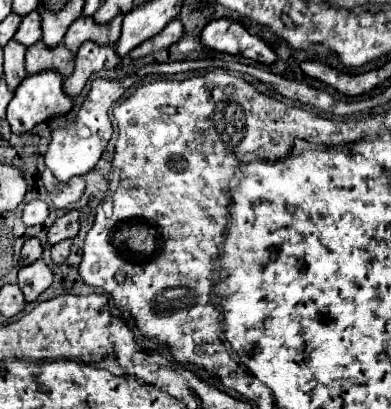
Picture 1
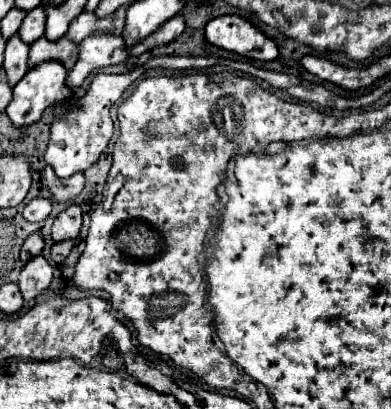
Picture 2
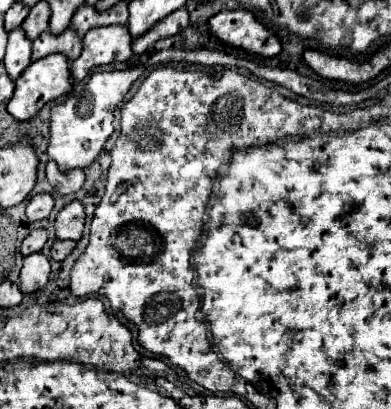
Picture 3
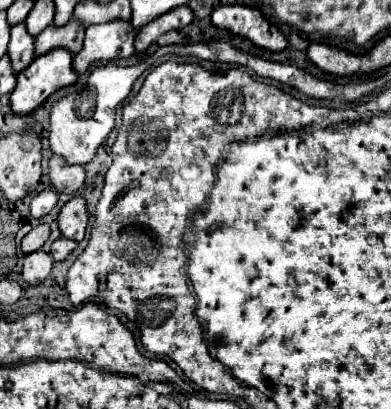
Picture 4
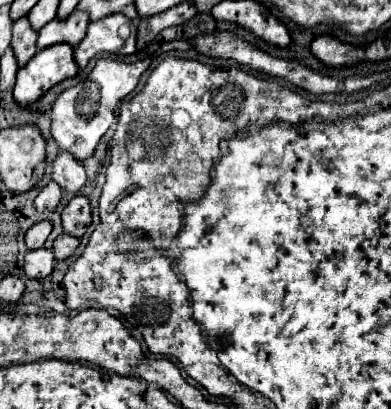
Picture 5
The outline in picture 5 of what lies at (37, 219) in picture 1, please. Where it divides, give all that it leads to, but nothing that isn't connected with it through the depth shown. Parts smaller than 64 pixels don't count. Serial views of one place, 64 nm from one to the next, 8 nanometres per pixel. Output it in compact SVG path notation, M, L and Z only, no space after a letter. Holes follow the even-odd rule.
M50 180L44 188L42 188L42 192L36 196L36 200L34 200L34 204L36 204L36 210L38 212L42 212L42 210L54 210L56 206L58 206L58 202L62 200L62 188L54 182L54 180Z

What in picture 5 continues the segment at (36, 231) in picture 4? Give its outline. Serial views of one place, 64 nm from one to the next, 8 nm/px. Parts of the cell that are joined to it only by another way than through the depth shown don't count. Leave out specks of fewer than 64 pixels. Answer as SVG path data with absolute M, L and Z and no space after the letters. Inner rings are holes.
M48 220L32 224L30 230L26 232L26 246L32 250L40 248L46 242L46 238L50 236L50 232L52 232L52 222L48 222Z

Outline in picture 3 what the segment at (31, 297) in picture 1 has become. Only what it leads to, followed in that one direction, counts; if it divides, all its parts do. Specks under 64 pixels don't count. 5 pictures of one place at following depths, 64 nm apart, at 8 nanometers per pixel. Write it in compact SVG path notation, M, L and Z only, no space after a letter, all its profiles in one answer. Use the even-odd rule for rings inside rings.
M38 252L24 258L24 266L20 272L20 290L24 294L32 294L34 290L42 288L50 276L50 260Z

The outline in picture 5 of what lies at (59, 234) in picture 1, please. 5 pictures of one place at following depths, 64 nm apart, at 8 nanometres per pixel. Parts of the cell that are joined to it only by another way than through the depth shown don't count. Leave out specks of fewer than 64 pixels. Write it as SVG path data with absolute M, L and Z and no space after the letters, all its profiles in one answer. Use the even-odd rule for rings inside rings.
M82 194L74 196L62 210L62 226L66 234L82 238L86 228L92 222L92 206L90 200Z

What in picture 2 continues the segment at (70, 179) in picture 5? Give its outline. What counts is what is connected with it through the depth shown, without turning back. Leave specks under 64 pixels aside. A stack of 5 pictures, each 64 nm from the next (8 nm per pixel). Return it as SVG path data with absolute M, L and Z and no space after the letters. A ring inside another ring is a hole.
M46 166L44 172L46 172L48 188L50 188L50 192L54 194L54 198L56 198L58 202L76 198L76 196L82 192L82 188L84 188L84 174L82 174L82 172L76 172L76 176L70 176L68 180L60 180L60 178L54 174L52 166Z

